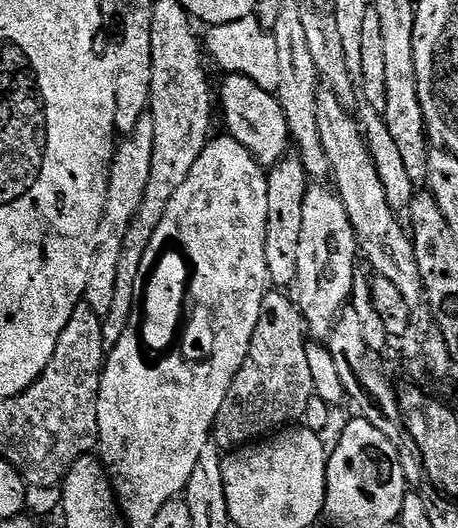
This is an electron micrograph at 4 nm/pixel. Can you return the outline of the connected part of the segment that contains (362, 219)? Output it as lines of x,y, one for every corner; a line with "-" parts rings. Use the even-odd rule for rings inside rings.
321,88
317,91
317,119
319,120
319,138
323,140
323,152
327,152
327,160
331,171
331,182
337,194
343,200
343,208
347,208
347,220
351,220
351,228
357,237
357,249
367,261
373,265
376,277
391,280
395,288
403,295
403,300
414,308
422,305
425,289
423,280
419,276
419,264
415,260
413,251
413,240
410,231
399,219
398,211
395,211
387,204
387,194
383,192
383,182
379,180
379,172
373,163
373,157
369,152
368,143
360,128
358,119
350,111
345,110
339,102
339,97
328,88

